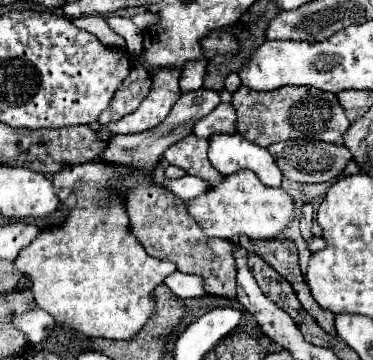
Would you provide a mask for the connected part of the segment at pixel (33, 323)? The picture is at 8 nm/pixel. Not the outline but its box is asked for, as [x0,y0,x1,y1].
[16,308,54,344]

